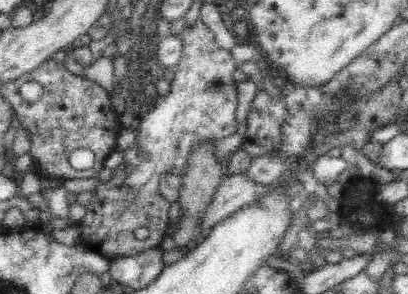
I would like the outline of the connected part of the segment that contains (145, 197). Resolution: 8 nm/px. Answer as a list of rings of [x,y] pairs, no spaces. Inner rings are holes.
[[[198,18],[191,27],[183,26],[178,32],[183,41],[183,50],[179,62],[174,66],[174,77],[170,82],[169,93],[163,96],[153,109],[144,111],[139,126],[135,128],[135,142],[122,151],[123,161],[113,168],[109,180],[99,180],[93,190],[92,197],[85,204],[85,216],[77,223],[80,229],[78,244],[87,247],[91,252],[107,257],[107,260],[124,256],[133,256],[148,251],[160,245],[169,235],[168,226],[170,202],[163,198],[160,191],[159,179],[167,173],[181,176],[188,166],[188,158],[192,148],[199,143],[219,142],[222,138],[235,134],[235,110],[238,105],[238,82],[233,79],[233,73],[240,67],[234,61],[232,53],[221,49],[215,40],[215,35],[209,27]],[[144,226],[148,236],[139,240],[135,237],[135,230]]]

